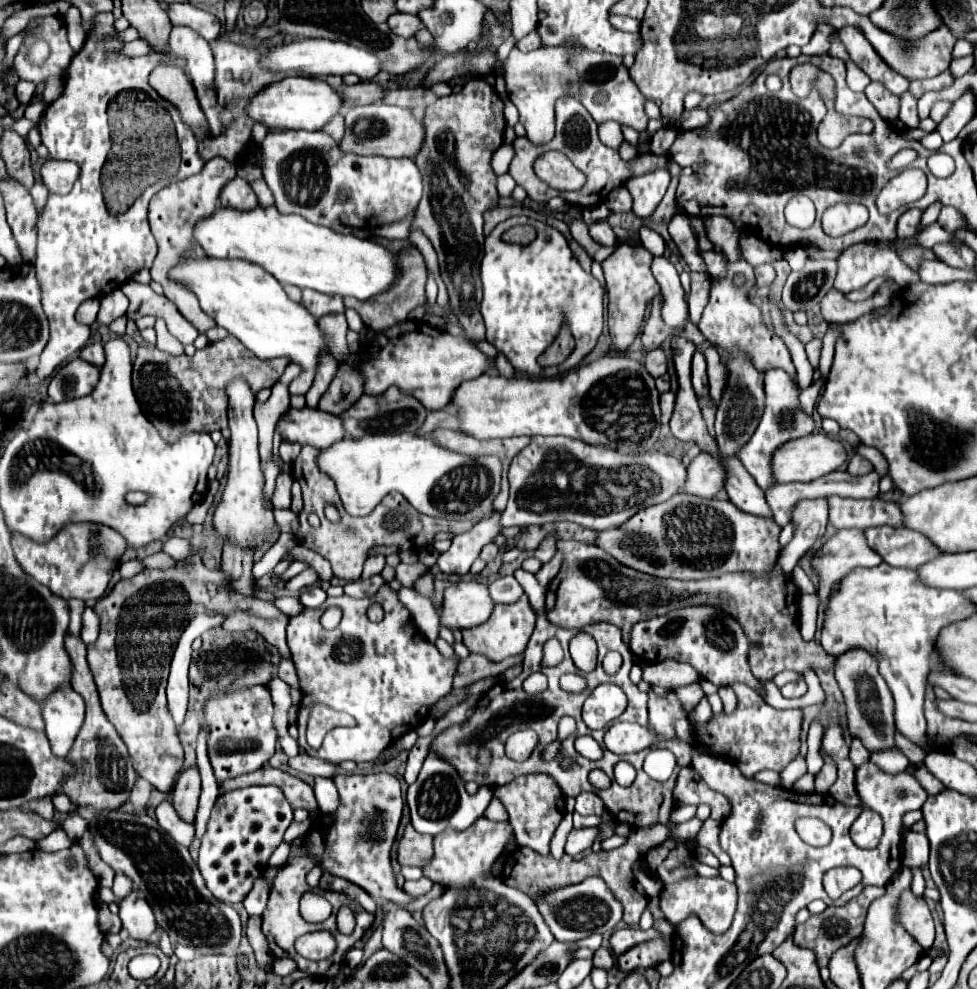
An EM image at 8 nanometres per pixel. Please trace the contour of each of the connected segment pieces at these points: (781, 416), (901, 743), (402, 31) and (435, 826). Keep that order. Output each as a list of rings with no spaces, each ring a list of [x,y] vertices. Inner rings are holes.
[[[769,369],[765,375],[765,391],[767,391],[767,401],[765,401],[765,411],[761,417],[761,423],[757,427],[757,431],[753,433],[753,437],[741,447],[739,451],[739,461],[743,463],[743,467],[751,473],[751,477],[757,481],[757,485],[767,491],[769,487],[773,487],[777,481],[773,481],[773,451],[777,451],[777,447],[785,445],[787,441],[799,439],[803,435],[811,435],[815,431],[815,421],[813,415],[805,413],[799,401],[799,393],[801,387],[797,385],[797,379],[791,377],[787,371],[781,369]]]
[[[895,729],[895,745],[897,745],[899,751],[911,761],[911,765],[923,765],[925,751],[921,751],[921,747],[917,747],[915,743],[907,741],[905,735],[901,735],[897,729]]]
[[[393,13],[389,17],[389,27],[393,33],[397,33],[399,37],[413,37],[417,31],[425,29],[425,25],[421,23],[421,19],[417,15],[411,15],[411,13]]]
[[[433,751],[427,755],[417,781],[413,785],[409,785],[409,789],[407,789],[411,825],[417,831],[429,833],[429,835],[439,835],[441,831],[447,831],[447,829],[463,831],[463,829],[471,827],[479,817],[483,817],[483,811],[487,809],[492,798],[493,788],[487,786],[482,786],[477,795],[469,795],[465,791],[463,779],[457,775],[455,767],[451,763],[445,763],[445,759],[441,759],[441,755],[433,753]]]

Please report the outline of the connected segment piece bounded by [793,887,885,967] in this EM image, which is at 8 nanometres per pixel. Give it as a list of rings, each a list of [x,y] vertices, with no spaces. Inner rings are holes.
[[[865,887],[865,891],[857,899],[851,899],[847,905],[843,905],[843,907],[827,907],[823,913],[811,915],[803,925],[797,925],[795,927],[795,935],[793,935],[795,937],[795,943],[799,947],[813,949],[815,955],[817,955],[819,967],[827,967],[831,955],[837,949],[849,945],[855,937],[859,937],[863,933],[863,923],[865,923],[867,907],[871,905],[873,899],[881,897],[883,893],[885,893],[885,887]]]

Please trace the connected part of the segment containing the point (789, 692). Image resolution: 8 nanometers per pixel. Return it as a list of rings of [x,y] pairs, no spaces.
[[[803,681],[801,683],[787,683],[781,687],[783,697],[801,697],[801,695],[805,695],[805,691],[807,691],[807,685]]]

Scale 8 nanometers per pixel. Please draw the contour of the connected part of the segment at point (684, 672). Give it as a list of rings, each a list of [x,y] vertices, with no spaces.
[[[661,661],[661,663],[649,663],[643,669],[643,679],[651,685],[661,685],[665,689],[677,689],[689,683],[699,681],[699,675],[689,663],[681,661]]]

